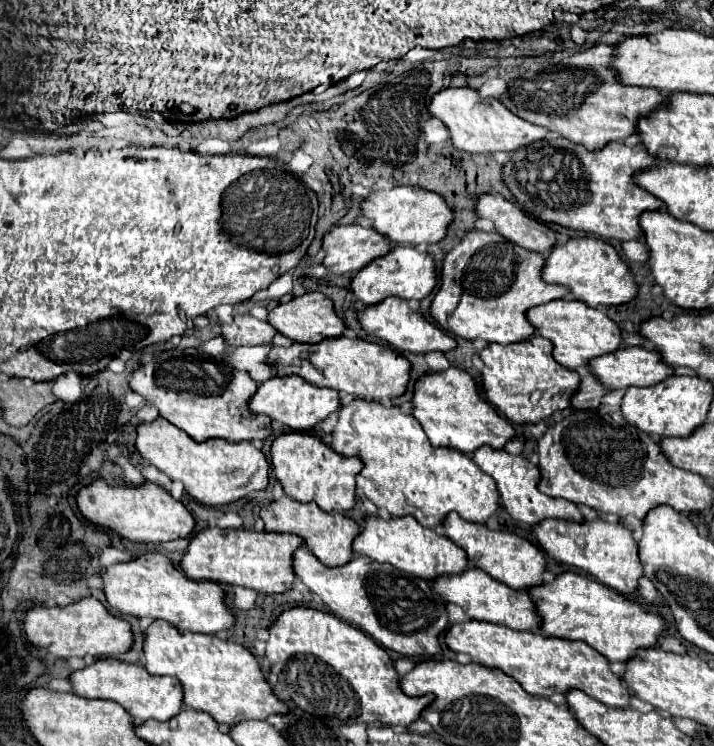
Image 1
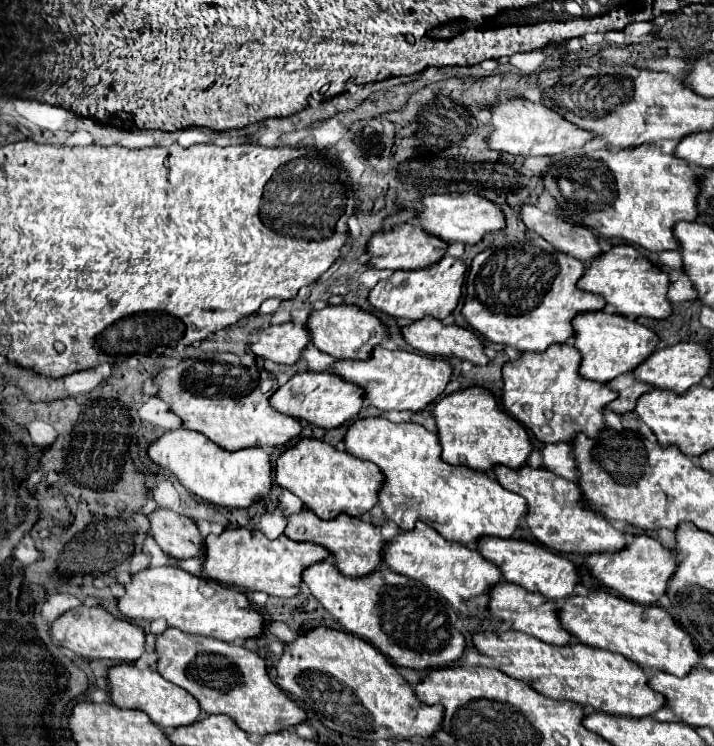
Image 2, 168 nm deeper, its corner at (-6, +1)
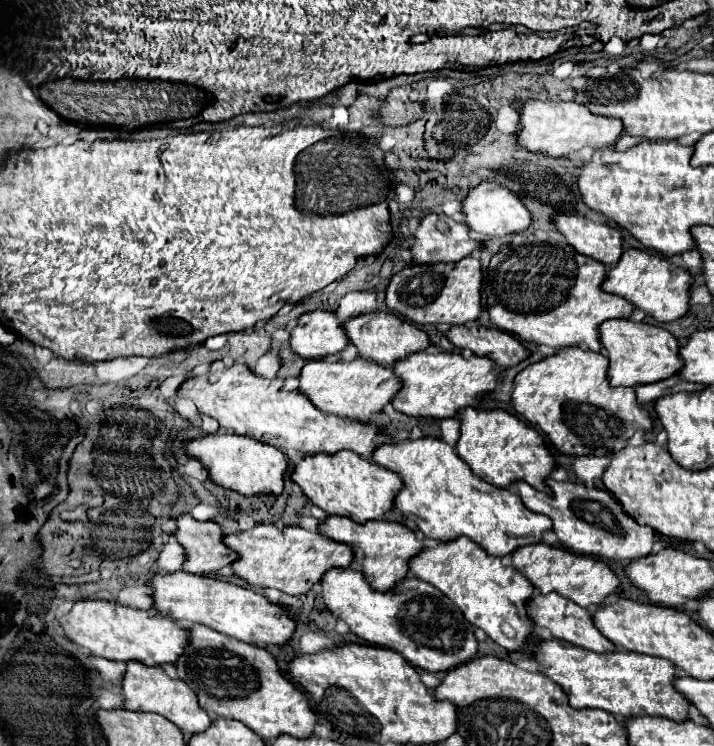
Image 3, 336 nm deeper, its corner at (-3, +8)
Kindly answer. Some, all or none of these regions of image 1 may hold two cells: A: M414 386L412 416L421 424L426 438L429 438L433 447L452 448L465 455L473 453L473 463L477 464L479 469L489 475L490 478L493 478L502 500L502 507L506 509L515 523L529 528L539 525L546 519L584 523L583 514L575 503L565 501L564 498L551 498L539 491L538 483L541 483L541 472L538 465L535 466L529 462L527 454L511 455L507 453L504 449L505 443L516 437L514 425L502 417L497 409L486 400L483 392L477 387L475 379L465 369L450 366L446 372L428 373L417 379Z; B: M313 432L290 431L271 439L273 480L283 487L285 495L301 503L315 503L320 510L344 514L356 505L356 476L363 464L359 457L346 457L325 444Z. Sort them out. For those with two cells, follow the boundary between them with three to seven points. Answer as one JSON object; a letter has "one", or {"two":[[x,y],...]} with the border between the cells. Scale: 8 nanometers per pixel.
{"A":{"two":[[503,449],[481,446],[473,453]]},"B":"one"}

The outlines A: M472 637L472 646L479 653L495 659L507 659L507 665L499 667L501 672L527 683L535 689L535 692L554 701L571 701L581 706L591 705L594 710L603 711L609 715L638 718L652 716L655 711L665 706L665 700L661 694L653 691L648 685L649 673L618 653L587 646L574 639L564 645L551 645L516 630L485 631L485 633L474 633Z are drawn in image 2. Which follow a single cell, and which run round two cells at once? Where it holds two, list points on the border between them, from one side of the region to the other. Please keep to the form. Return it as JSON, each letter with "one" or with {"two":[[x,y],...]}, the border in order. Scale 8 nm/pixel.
{"A":"one"}

